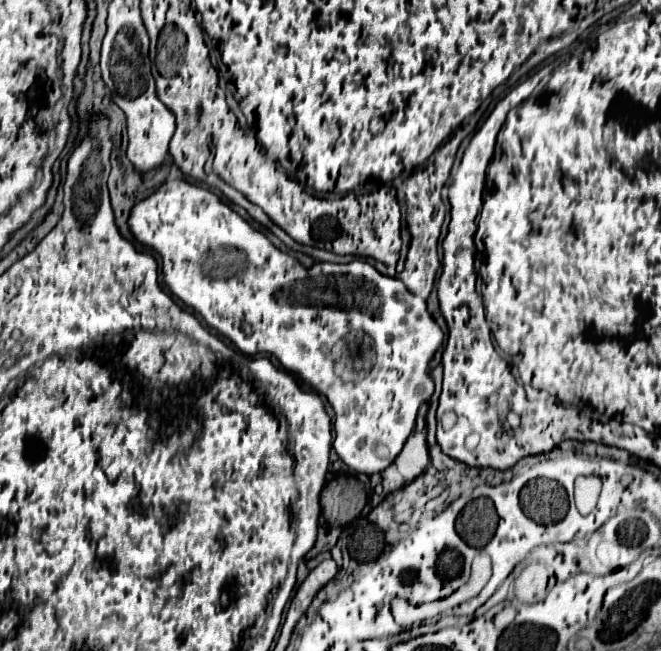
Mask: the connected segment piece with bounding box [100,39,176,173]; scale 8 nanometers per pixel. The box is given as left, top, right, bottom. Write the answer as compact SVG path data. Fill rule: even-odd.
M104 39L102 43L102 77L112 93L114 103L126 113L128 121L128 159L138 173L148 173L160 167L170 151L176 117L156 97L154 77L150 73L148 39Z

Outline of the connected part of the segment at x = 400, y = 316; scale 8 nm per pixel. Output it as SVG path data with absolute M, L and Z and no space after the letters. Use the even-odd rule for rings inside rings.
M184 179L166 181L150 197L136 203L128 217L128 229L136 241L160 253L164 283L186 305L194 307L212 329L230 337L246 355L274 355L284 369L296 373L330 401L336 418L334 451L350 469L374 475L394 463L414 429L422 401L432 397L434 381L428 365L444 339L424 299L412 295L400 279L378 273L366 261L346 265L316 263L304 269L294 257L276 249L264 233L232 211L216 193ZM334 363L346 379L356 377L356 373L360 375L360 371L370 371L358 383L344 381L336 375Z

